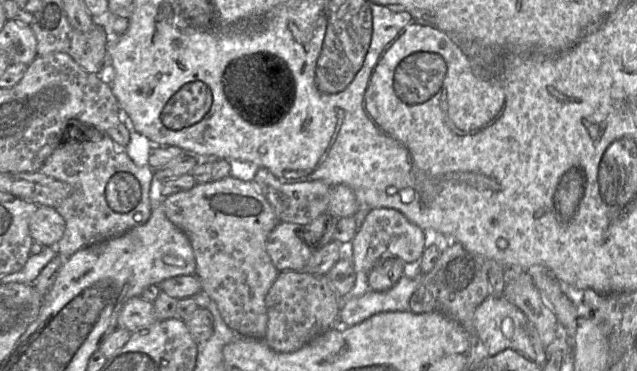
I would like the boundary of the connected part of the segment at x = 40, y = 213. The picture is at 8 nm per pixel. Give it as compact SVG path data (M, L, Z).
M39 205L30 217L29 230L34 241L55 247L64 234L65 221L55 208Z

